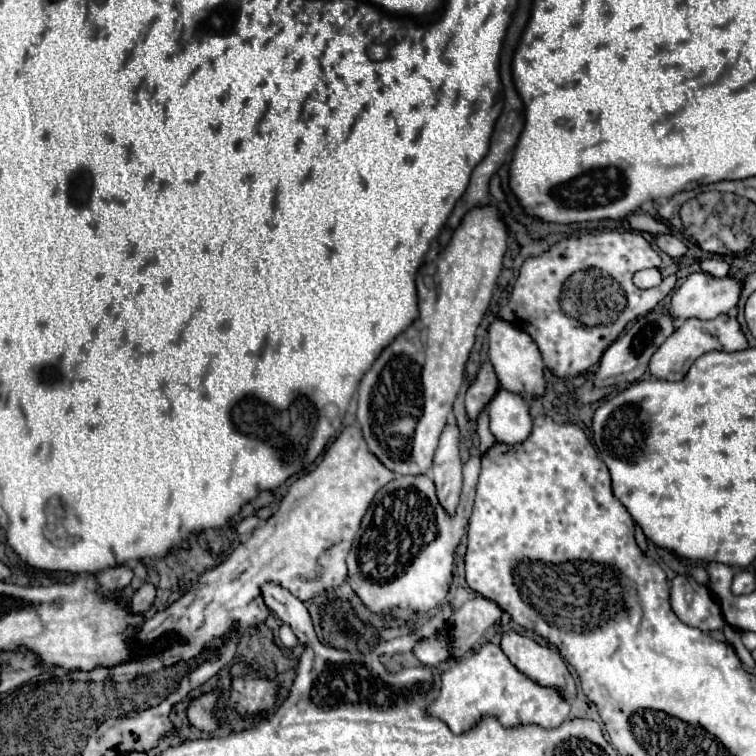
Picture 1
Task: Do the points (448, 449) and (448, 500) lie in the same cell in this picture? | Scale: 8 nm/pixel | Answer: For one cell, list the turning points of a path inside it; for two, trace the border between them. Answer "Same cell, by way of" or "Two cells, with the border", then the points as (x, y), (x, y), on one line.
Same cell, by way of (453, 496)

